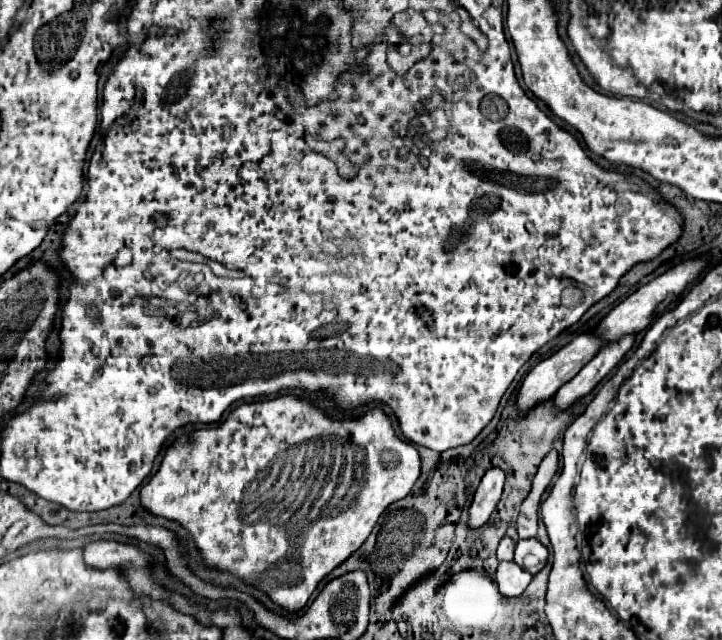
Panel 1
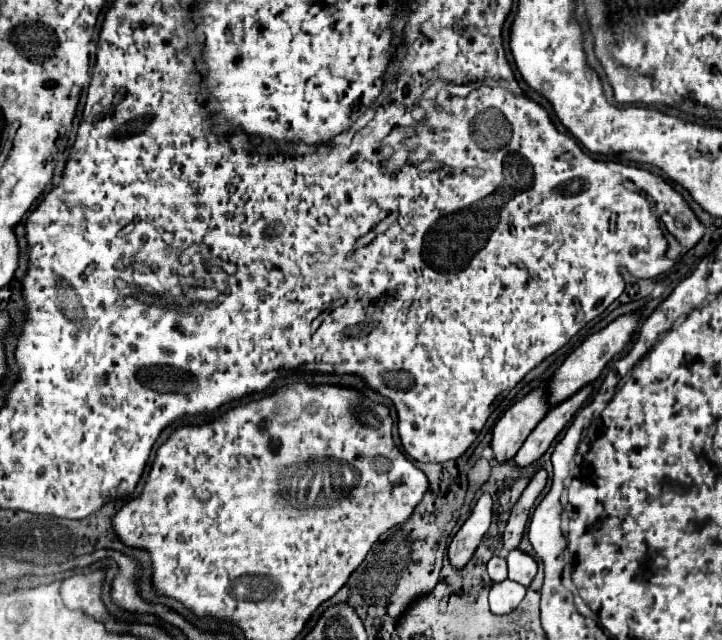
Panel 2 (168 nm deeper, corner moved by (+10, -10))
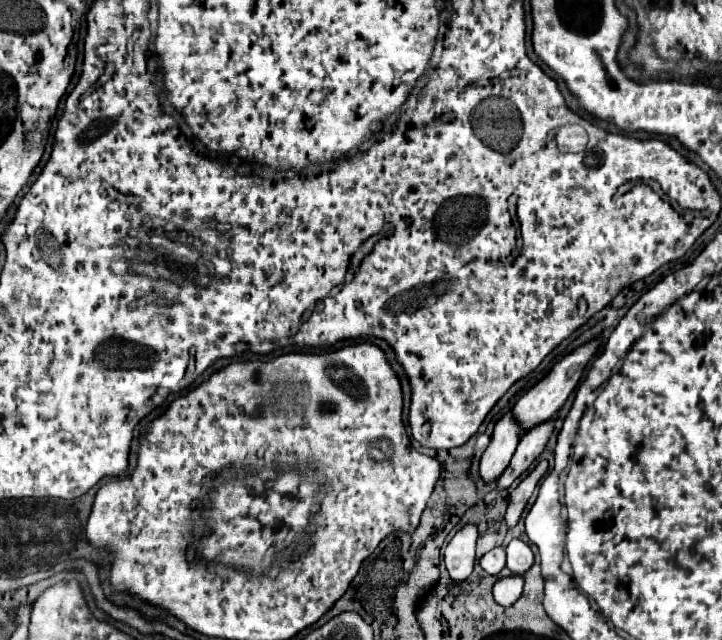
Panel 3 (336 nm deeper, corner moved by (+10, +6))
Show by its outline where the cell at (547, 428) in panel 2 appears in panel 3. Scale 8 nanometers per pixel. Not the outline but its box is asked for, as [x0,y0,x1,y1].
[496,420,552,490]

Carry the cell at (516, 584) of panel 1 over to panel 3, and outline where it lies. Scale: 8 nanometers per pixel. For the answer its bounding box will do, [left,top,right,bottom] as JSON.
[494,576,524,606]

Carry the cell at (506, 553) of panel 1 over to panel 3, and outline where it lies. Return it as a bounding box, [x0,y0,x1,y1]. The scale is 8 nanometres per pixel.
[480,548,506,576]

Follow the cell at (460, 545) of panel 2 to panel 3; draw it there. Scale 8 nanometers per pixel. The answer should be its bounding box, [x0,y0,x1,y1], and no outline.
[444,524,478,582]

